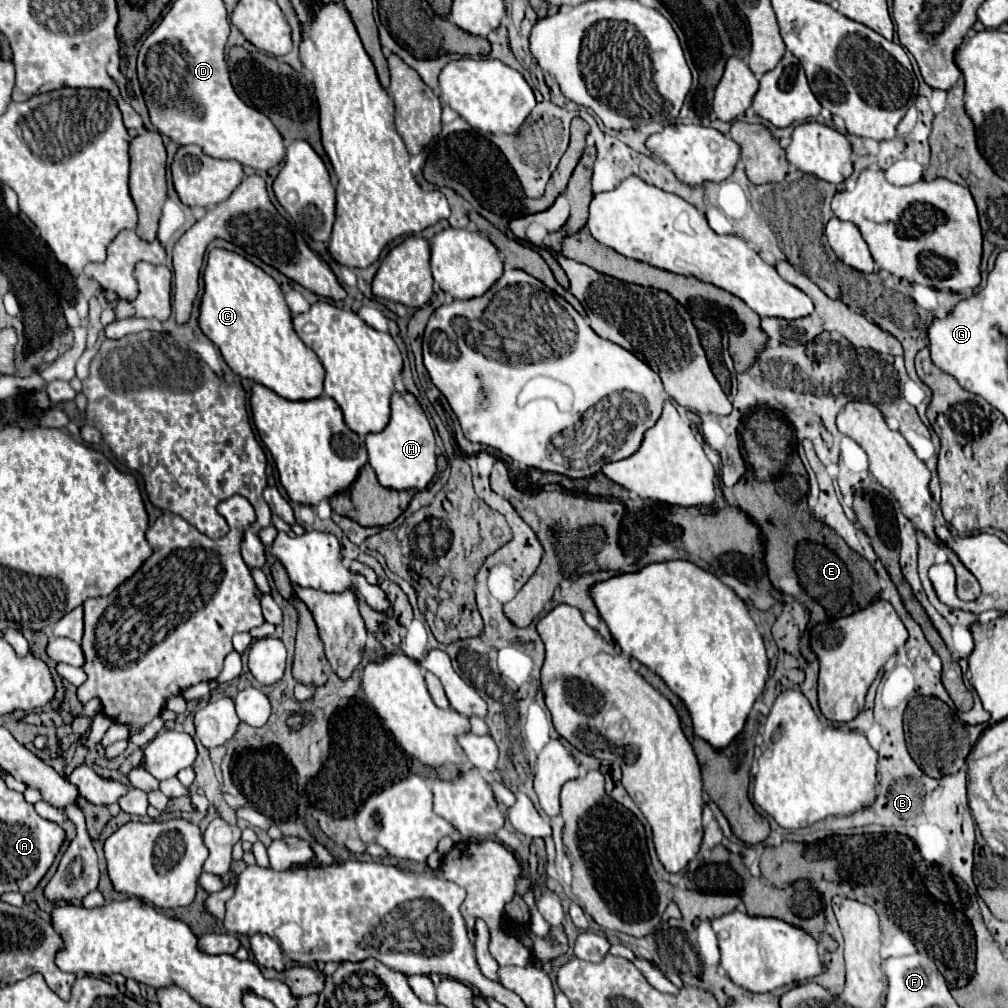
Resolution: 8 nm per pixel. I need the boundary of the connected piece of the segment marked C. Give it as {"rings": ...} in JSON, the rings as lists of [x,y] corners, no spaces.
{"rings":[[[212,249],[204,269],[204,299],[200,327],[222,351],[228,367],[290,401],[318,399],[324,393],[324,367],[292,327],[292,313],[280,285],[238,253]]]}

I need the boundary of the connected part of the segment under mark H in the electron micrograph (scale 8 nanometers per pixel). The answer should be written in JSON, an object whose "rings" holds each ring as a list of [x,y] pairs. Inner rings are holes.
{"rings":[[[410,393],[392,395],[392,417],[384,431],[366,435],[368,463],[378,475],[382,487],[388,489],[426,489],[436,475],[436,441],[434,431],[420,407]]]}

